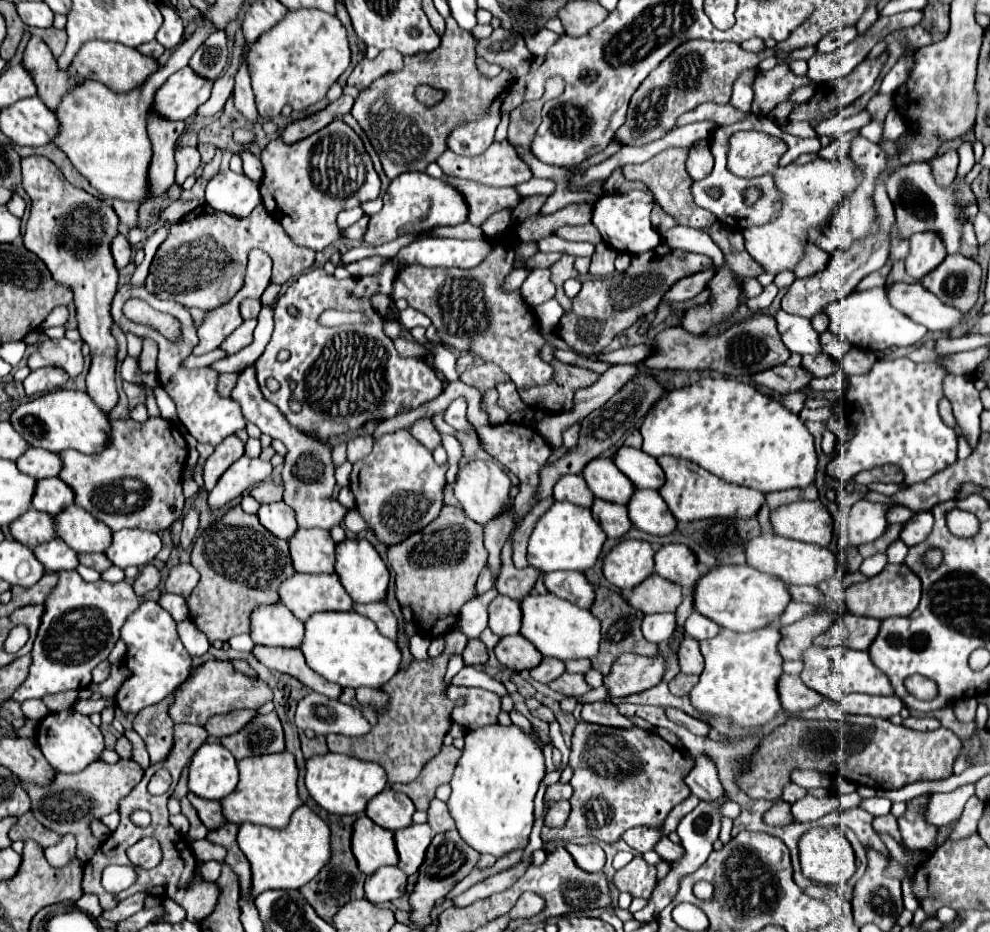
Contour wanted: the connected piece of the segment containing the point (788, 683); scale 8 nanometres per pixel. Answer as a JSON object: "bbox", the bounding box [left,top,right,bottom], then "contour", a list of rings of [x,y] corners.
{"bbox":[780,675,826,713],"contour":[[[782,675],[780,677],[780,703],[786,713],[802,713],[816,705],[820,705],[826,697],[812,691],[810,687],[804,687],[800,677],[794,675]]]}

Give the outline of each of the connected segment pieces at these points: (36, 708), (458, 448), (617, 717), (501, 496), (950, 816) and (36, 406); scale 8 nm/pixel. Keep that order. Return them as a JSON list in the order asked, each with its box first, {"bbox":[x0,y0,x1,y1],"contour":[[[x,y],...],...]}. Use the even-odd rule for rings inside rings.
[{"bbox":[22,699,48,722],"contour":[[[40,699],[24,701],[22,703],[22,711],[24,711],[26,717],[30,717],[30,719],[38,722],[44,719],[44,715],[48,715],[48,709],[46,709],[46,705]]]},{"bbox":[442,433,462,485],"contour":[[[442,433],[442,435],[444,435],[444,443],[442,445],[444,445],[446,453],[448,453],[446,485],[449,485],[454,482],[456,473],[458,473],[458,465],[460,465],[460,459],[462,459],[462,445],[454,435],[446,435],[446,433]]]},{"bbox":[582,701,632,727],"contour":[[[610,701],[602,703],[588,703],[582,707],[582,719],[598,725],[616,725],[616,727],[632,727],[632,721],[628,721]]]},{"bbox":[454,461,512,525],"contour":[[[472,461],[460,469],[454,493],[462,503],[466,515],[480,525],[486,525],[488,521],[492,521],[494,517],[502,515],[506,509],[512,507],[510,487],[512,487],[510,477],[494,461]]]},{"bbox":[926,785,974,827],"contour":[[[964,785],[950,793],[934,793],[928,803],[926,821],[940,827],[960,819],[962,809],[972,795],[974,795],[974,785]]]},{"bbox":[10,389,112,455],"contour":[[[56,389],[20,405],[12,413],[10,423],[16,425],[16,431],[20,431],[30,447],[42,447],[52,453],[76,449],[86,455],[96,455],[108,445],[108,435],[112,429],[108,415],[86,395],[86,391],[72,389]]]}]

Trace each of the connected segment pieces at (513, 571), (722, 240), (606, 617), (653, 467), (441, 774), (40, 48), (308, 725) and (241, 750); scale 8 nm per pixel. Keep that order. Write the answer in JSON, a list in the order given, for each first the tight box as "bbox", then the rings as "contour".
[{"bbox":[494,539,540,601],"contour":[[[508,539],[504,545],[504,551],[502,551],[502,569],[500,569],[498,581],[494,585],[498,589],[498,593],[522,601],[534,589],[538,575],[540,575],[540,571],[536,571],[536,567],[532,567],[532,565],[528,565],[524,569],[518,569],[514,565],[514,561],[512,561],[512,539]]]},{"bbox":[680,221,764,335],"contour":[[[716,221],[714,225],[704,227],[702,233],[708,233],[714,239],[714,243],[722,249],[722,253],[724,253],[724,265],[716,267],[714,277],[706,285],[706,289],[710,291],[710,301],[704,303],[704,305],[694,305],[682,317],[680,325],[688,333],[692,333],[692,335],[706,335],[710,331],[710,327],[716,327],[722,321],[726,321],[728,315],[734,315],[736,309],[738,309],[738,305],[740,305],[740,297],[742,297],[742,287],[740,287],[742,279],[744,277],[758,277],[764,271],[764,269],[758,267],[758,263],[754,259],[750,259],[746,247],[744,247],[744,237],[742,237],[740,231],[736,231],[736,229],[732,229],[732,227]]]},{"bbox":[590,587,658,675],"contour":[[[598,587],[596,589],[596,601],[590,609],[602,623],[602,645],[600,645],[600,655],[596,659],[592,659],[592,667],[598,669],[602,675],[608,675],[610,669],[612,669],[612,663],[620,657],[620,653],[640,653],[640,655],[656,655],[658,653],[658,647],[650,641],[644,639],[642,635],[642,617],[644,613],[634,609],[620,593],[616,591],[610,591],[606,587]]]},{"bbox":[614,447,666,491],"contour":[[[620,447],[614,463],[634,483],[636,489],[658,491],[666,483],[666,475],[658,465],[658,461],[640,449]]]},{"bbox":[392,745,458,811],"contour":[[[454,745],[442,747],[442,751],[434,759],[430,759],[430,763],[424,767],[420,777],[416,777],[408,785],[394,783],[392,789],[406,793],[414,801],[418,811],[428,811],[428,803],[432,801],[438,785],[450,783],[456,763],[458,763],[458,749]]]},{"bbox":[22,37,76,109],"contour":[[[30,37],[22,65],[32,75],[38,87],[38,97],[48,109],[56,109],[60,97],[76,83],[76,79],[70,79],[66,71],[56,67],[56,59],[40,37]]]},{"bbox":[294,691,370,735],"contour":[[[314,691],[298,701],[294,721],[298,729],[310,729],[316,735],[366,735],[370,731],[368,721],[358,709],[348,707],[340,701],[332,701]]]},{"bbox":[220,711,284,761],"contour":[[[274,711],[268,715],[256,715],[254,721],[248,723],[242,731],[238,731],[236,735],[228,735],[220,741],[238,761],[250,755],[284,751],[284,733],[280,719]]]}]

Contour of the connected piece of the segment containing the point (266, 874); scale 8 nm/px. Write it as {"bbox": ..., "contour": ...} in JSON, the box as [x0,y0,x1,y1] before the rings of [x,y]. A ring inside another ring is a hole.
{"bbox":[238,805,332,895],"contour":[[[306,805],[292,815],[286,829],[242,823],[238,831],[238,845],[252,865],[252,887],[256,895],[266,889],[300,889],[312,881],[332,857],[330,827]]]}

